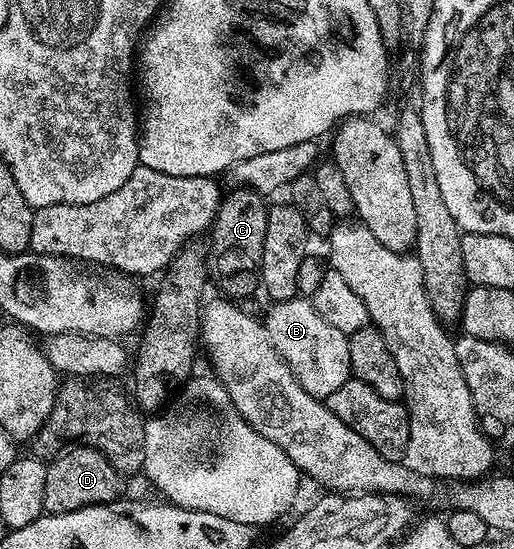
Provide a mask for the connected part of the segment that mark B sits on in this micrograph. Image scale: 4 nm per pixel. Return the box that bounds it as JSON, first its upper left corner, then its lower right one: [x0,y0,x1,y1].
[265,295,352,399]

